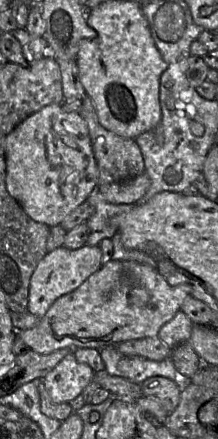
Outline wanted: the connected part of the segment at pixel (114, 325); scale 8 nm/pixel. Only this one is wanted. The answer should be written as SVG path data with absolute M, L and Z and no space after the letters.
M112 259L74 291L57 298L35 327L17 333L30 350L39 354L49 354L63 348L101 349L123 341L158 336L160 328L181 310L188 295L190 289L187 286L171 286L156 268L148 264Z

